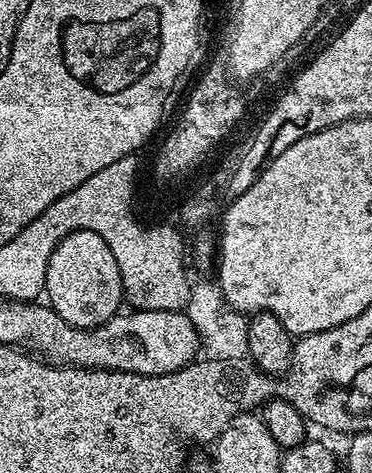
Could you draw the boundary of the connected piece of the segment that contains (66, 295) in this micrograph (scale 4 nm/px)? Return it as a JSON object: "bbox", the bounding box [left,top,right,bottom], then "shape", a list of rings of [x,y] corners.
{"bbox":[45,231,122,327],"shape":[[[73,231],[68,233],[48,257],[46,270],[45,298],[52,308],[68,325],[77,327],[99,327],[113,315],[119,314],[122,303],[122,270],[108,249],[108,241],[100,233]]]}

